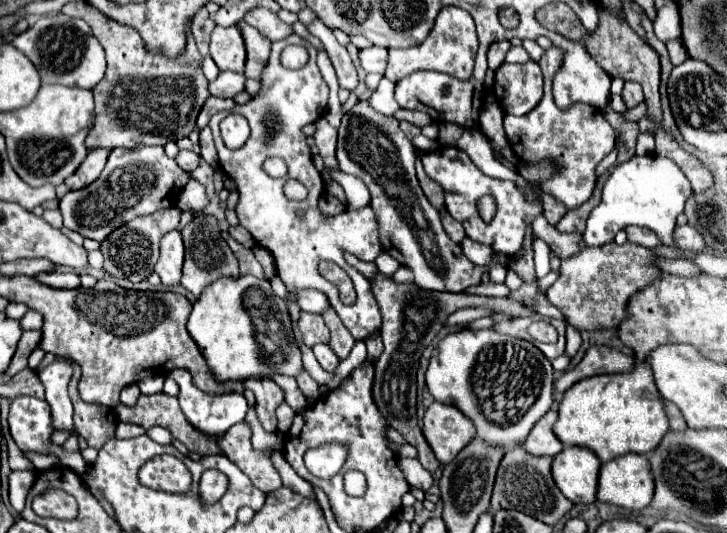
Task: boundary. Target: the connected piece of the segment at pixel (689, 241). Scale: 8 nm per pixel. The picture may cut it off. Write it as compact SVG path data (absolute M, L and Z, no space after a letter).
M690 224L674 228L674 244L682 250L702 250L706 246L700 232Z

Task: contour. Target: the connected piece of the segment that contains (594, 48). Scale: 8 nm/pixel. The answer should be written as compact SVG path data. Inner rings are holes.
M600 8L600 26L594 32L576 32L576 34L568 34L570 40L582 42L588 48L588 54L600 64L600 68L610 76L610 78L622 78L622 80L634 80L640 82L644 88L644 100L648 104L648 112L656 124L660 124L660 94L658 94L658 86L660 86L660 60L658 54L646 44L642 42L636 32L618 18L610 16L604 8Z

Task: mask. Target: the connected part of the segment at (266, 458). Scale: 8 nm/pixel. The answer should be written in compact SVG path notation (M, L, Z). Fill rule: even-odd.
M244 422L232 426L220 440L222 452L252 480L252 484L262 492L272 492L282 486L280 474L272 464L270 450L254 450L251 443L252 432Z

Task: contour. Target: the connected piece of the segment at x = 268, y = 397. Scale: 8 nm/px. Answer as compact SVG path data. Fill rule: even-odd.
M246 380L244 384L250 388L256 396L258 406L258 420L262 422L266 432L276 432L276 408L280 402L284 402L284 394L272 380Z

